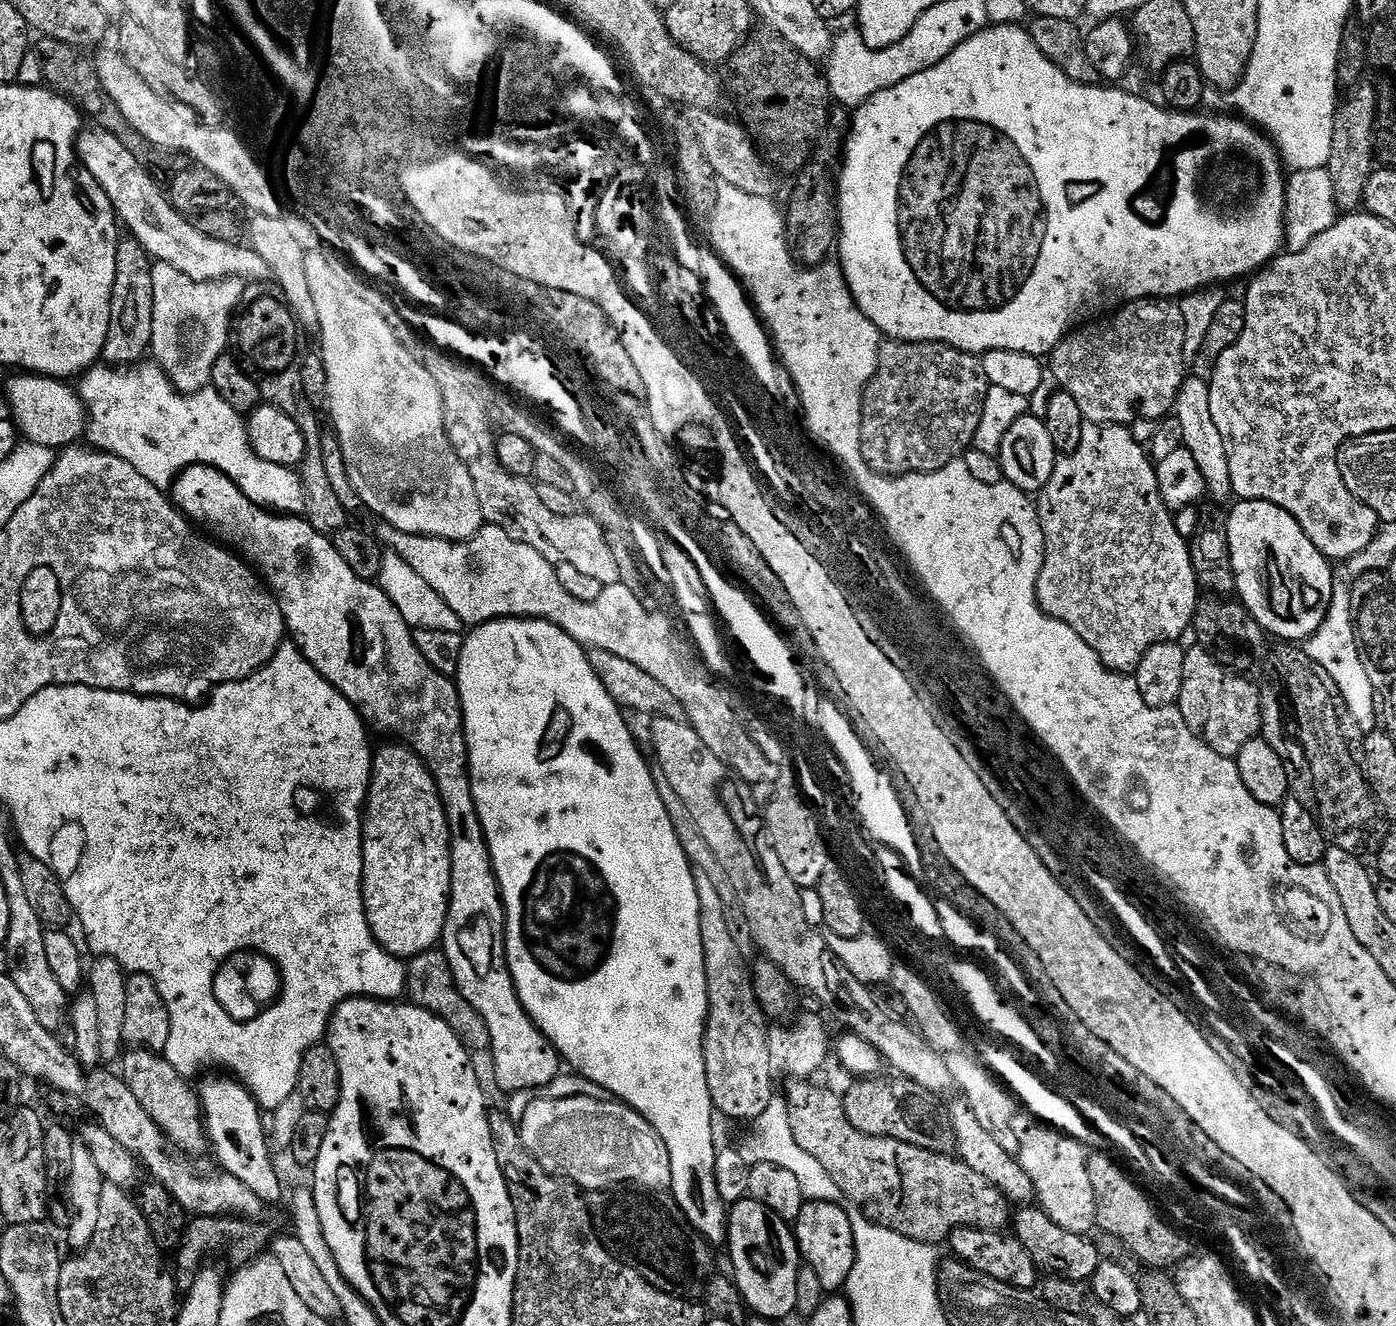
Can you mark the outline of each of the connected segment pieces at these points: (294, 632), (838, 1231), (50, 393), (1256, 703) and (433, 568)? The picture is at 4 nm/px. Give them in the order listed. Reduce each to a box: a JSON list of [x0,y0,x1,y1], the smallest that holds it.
[[170,464,562,1092],[794,1201,856,1294],[6,374,87,450],[1178,646,1261,757],[379,523,565,626]]

